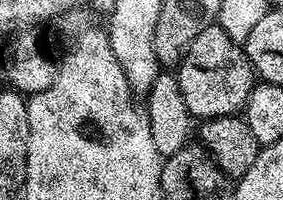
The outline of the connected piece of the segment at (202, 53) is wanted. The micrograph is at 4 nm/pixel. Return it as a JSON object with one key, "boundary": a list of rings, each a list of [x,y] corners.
{"boundary":[[[218,25],[205,28],[189,47],[177,69],[181,97],[189,105],[189,113],[196,120],[220,119],[226,115],[239,115],[247,106],[257,82],[246,50],[225,29]]]}

